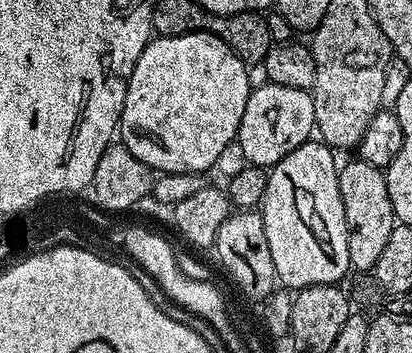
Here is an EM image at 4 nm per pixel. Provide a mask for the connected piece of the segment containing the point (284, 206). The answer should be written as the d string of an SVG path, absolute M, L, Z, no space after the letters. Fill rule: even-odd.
M321 139L305 141L296 151L284 155L268 173L268 187L260 212L264 219L264 235L268 235L268 251L272 251L274 275L287 290L297 291L313 285L338 285L350 269L348 231L344 219L344 199L340 199L339 162L334 162L335 150Z

